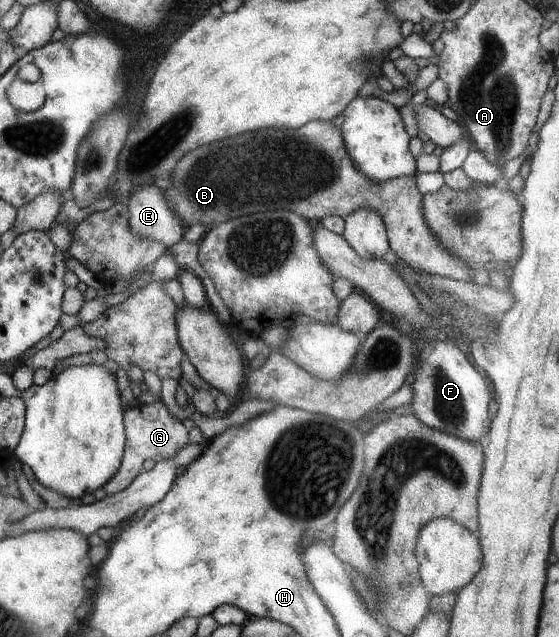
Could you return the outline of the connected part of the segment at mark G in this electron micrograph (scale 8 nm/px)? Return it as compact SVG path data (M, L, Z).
M162 400L153 404L141 404L133 406L124 413L124 427L126 430L126 443L124 455L119 470L103 486L107 495L114 495L127 488L135 477L141 473L142 464L147 459L155 462L170 459L188 444L189 432L180 420L171 416L168 408Z

